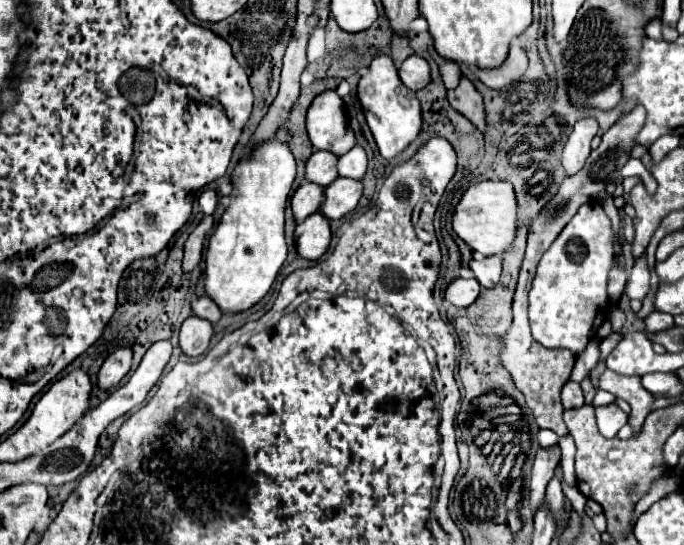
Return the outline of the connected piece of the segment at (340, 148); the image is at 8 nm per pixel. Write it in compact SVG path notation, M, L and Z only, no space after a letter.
M335 91L317 95L307 111L307 135L311 145L333 155L343 155L355 147L355 135L347 125L343 101Z

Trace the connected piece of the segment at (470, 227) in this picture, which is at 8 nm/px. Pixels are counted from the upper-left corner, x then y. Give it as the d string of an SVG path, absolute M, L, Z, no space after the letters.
M481 181L471 185L459 199L453 219L453 231L473 251L481 255L501 255L513 241L517 229L517 201L511 183L505 181Z

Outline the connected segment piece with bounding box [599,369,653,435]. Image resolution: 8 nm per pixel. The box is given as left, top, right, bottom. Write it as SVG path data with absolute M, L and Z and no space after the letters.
M605 369L599 377L599 387L613 393L615 397L625 399L631 405L629 425L633 427L633 435L637 435L641 431L643 419L649 415L649 405L653 403L653 395L641 385L641 377L627 377Z

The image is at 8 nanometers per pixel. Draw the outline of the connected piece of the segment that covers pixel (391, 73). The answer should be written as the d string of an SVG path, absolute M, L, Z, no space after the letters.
M377 55L371 61L369 71L361 77L361 81L357 85L357 95L359 95L359 103L363 107L363 113L365 113L365 121L373 133L373 139L377 143L381 157L393 159L419 135L421 123L423 123L421 105L411 95L411 91L407 87L403 87L401 79L397 75L397 69L393 65L393 59L389 55Z

